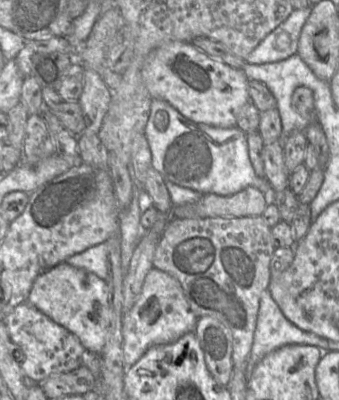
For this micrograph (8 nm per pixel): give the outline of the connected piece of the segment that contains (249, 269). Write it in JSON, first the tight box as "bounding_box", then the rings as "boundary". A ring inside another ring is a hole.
{"bounding_box":[153,216,276,373],"boundary":[[[245,216],[245,217],[205,217],[205,218],[178,218],[171,217],[165,227],[161,239],[156,247],[153,267],[173,276],[182,286],[184,295],[190,305],[193,313],[198,317],[211,316],[225,324],[232,333],[233,350],[232,360],[234,367],[245,373],[247,361],[254,340],[254,333],[257,325],[257,317],[260,306],[261,293],[265,291],[270,283],[271,271],[270,262],[276,248],[273,243],[272,228],[270,228],[263,220],[262,216]]]}

